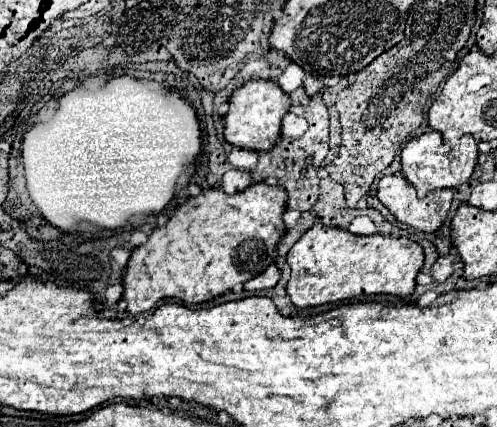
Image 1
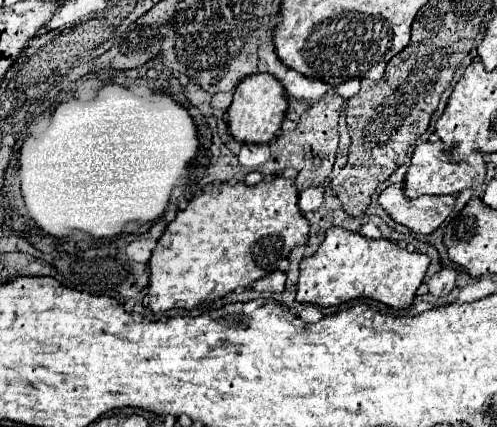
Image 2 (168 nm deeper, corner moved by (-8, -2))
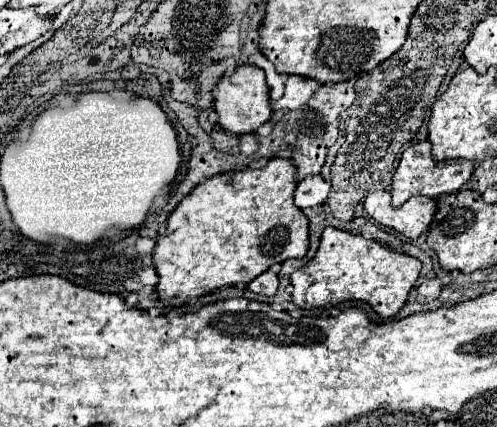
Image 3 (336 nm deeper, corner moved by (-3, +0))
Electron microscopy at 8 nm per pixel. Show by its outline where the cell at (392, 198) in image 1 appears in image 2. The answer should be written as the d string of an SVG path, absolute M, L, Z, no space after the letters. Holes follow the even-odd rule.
M394 183L380 193L378 203L396 223L406 225L418 235L430 235L454 211L456 197L454 195L440 195L440 197L424 195L418 199L408 199L404 195L402 183Z

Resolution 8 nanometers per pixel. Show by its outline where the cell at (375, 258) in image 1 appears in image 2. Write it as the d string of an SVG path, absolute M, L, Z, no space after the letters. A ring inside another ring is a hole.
M330 227L318 251L312 257L300 261L296 301L318 307L332 307L350 299L370 297L390 307L404 309L412 305L416 289L424 281L428 263L428 255L400 249L388 239L366 239L342 227Z

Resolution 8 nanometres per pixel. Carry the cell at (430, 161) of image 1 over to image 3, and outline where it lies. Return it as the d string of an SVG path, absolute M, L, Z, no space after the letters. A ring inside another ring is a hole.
M421 141L421 143L415 143L411 147L407 147L403 151L403 157L401 157L401 163L393 175L393 183L391 183L391 205L393 207L399 207L403 205L409 197L415 197L415 195L425 195L425 197L431 197L431 199L437 199L439 195L443 193L455 193L459 191L467 181L469 177L473 175L473 169L475 169L475 161L447 161L447 163L437 163L431 155L431 143L429 141Z

